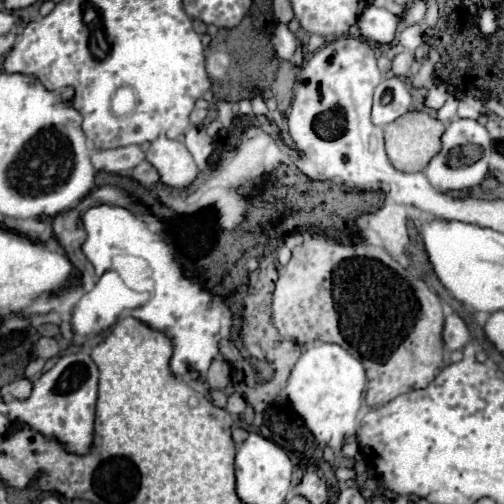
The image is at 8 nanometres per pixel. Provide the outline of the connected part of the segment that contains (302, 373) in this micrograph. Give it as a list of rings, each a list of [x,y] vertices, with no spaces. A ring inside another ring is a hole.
[[[338,344],[308,346],[290,372],[286,396],[292,410],[304,420],[306,428],[314,434],[318,444],[330,446],[336,454],[348,436],[358,430],[358,410],[366,386],[366,372],[358,358],[350,356]]]

